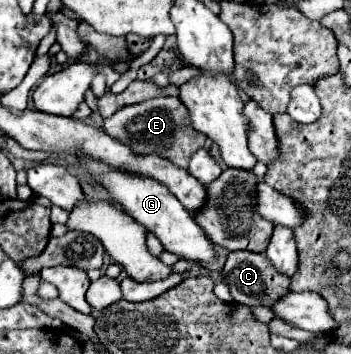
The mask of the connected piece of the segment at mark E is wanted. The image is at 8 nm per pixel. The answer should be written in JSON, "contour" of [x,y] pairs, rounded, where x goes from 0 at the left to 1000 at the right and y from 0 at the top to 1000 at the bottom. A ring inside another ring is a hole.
{"contour":[[[444,274],[387,297],[365,297],[296,342],[296,370],[313,376],[325,393],[342,393],[353,410],[376,415],[376,427],[473,444],[519,477],[536,472],[536,444],[587,398],[575,376],[558,376],[547,364],[536,314],[507,274]],[[513,353],[536,353],[536,364],[513,364]]]}

